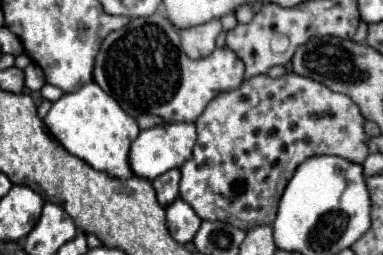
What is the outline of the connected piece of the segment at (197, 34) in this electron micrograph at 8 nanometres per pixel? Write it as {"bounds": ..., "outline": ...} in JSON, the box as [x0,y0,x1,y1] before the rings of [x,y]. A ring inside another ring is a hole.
{"bounds":[181,20,221,60],"outline":[[[211,20],[209,24],[201,24],[197,28],[187,28],[181,30],[181,46],[185,50],[185,54],[193,60],[205,58],[215,50],[215,40],[221,32],[221,22],[219,20]]]}

